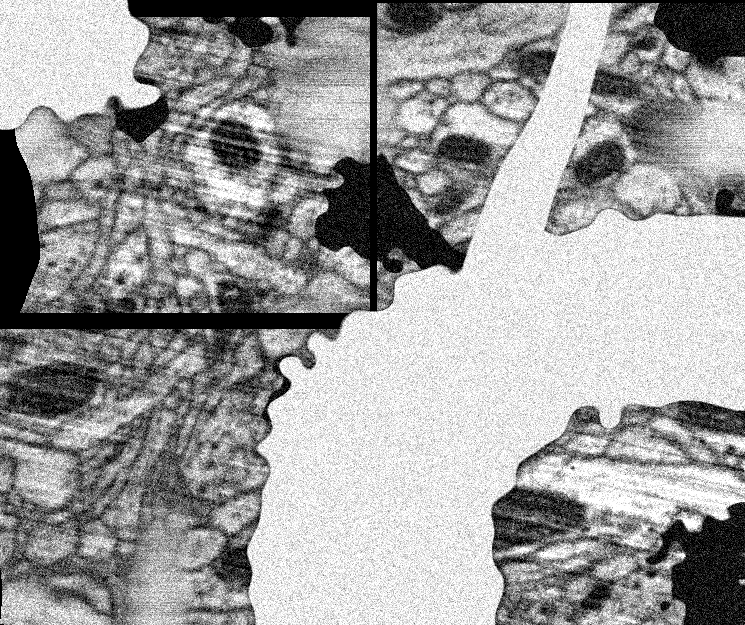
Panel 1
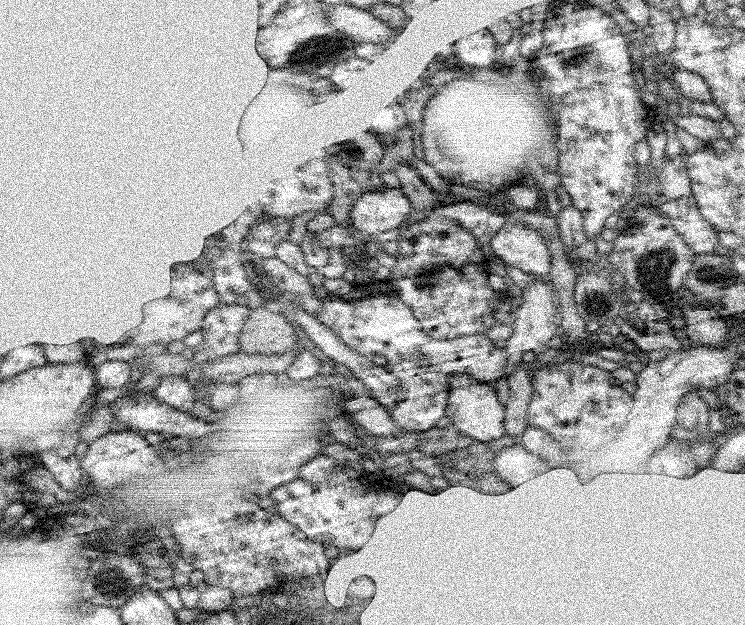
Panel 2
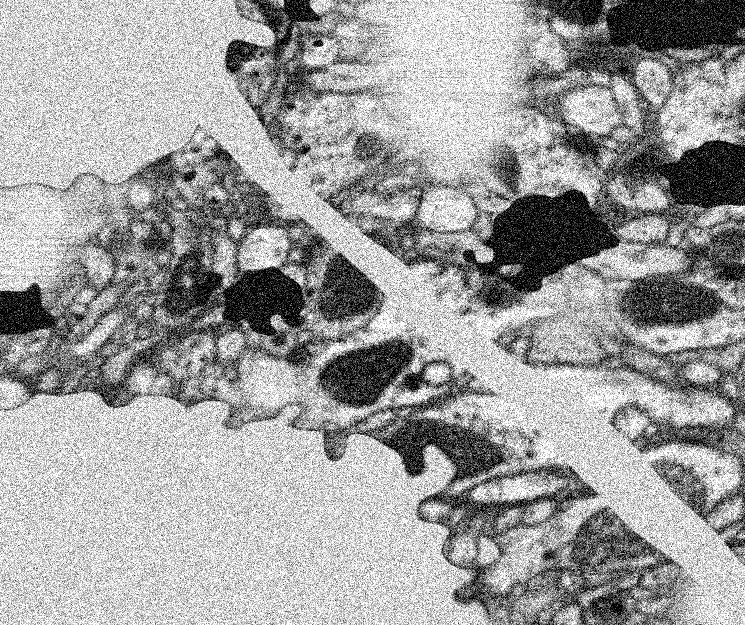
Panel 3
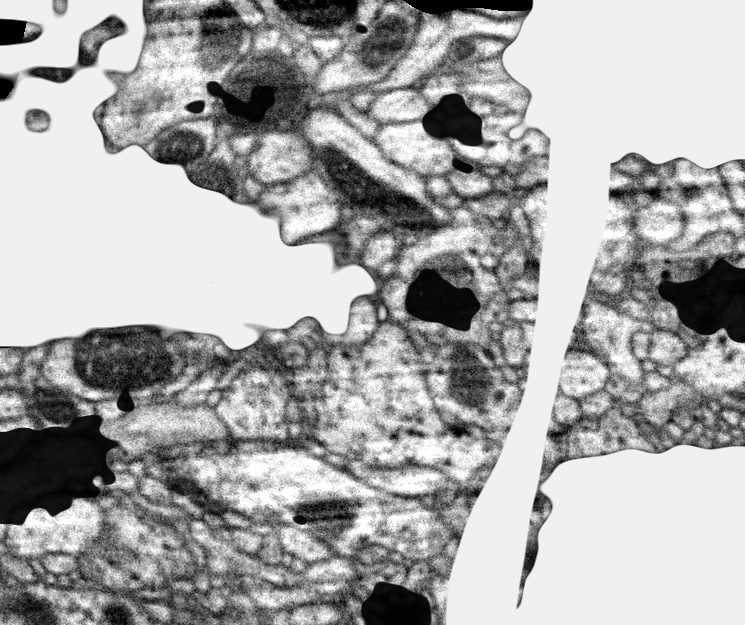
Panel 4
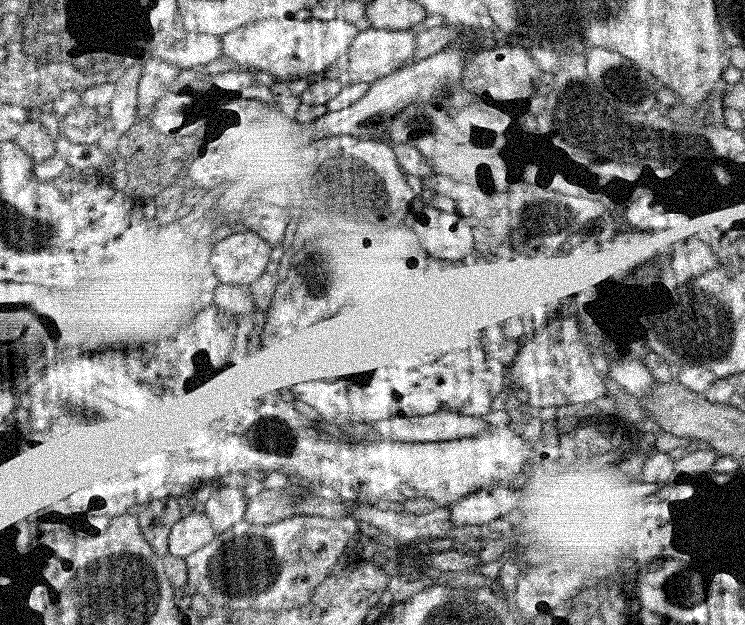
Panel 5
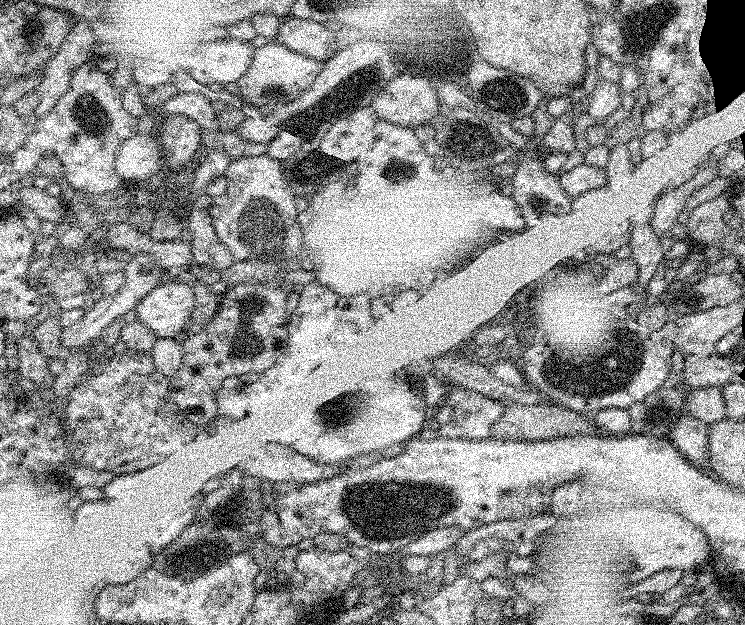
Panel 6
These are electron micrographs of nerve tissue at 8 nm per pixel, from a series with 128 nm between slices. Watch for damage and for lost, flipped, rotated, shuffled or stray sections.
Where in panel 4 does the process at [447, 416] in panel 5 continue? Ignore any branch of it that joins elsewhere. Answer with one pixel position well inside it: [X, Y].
[407, 481]

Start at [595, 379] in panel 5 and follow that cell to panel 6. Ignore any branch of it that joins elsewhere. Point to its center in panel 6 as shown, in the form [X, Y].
[473, 416]

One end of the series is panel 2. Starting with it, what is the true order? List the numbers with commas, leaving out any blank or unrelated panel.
2, 3, 1, 6, 4, 5

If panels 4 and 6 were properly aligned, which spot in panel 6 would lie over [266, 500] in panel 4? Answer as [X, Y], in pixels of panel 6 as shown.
[457, 503]

